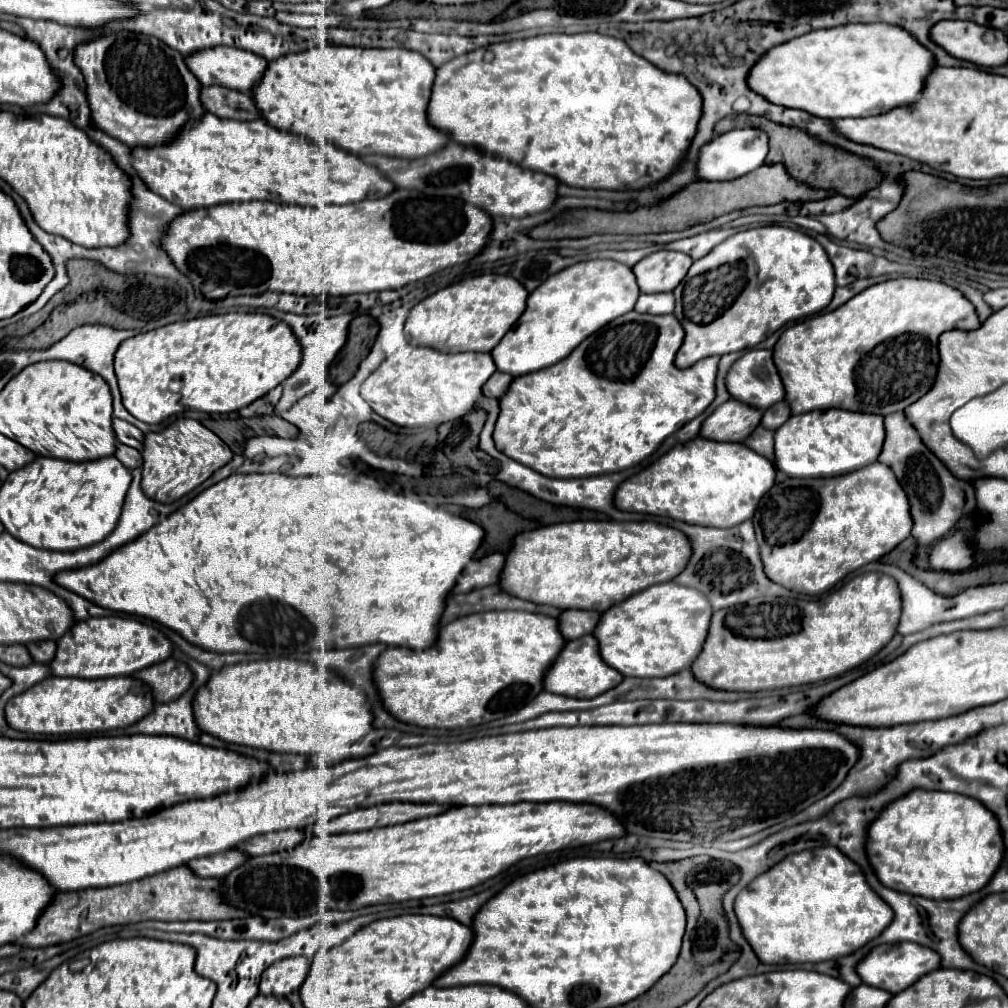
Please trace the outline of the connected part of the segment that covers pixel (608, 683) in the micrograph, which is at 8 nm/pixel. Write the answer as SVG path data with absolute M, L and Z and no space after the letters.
M592 634L582 636L580 640L570 640L564 644L564 652L556 658L556 666L548 668L548 676L544 676L544 690L556 692L562 696L576 696L576 698L592 698L598 696L616 684L620 684L622 674L604 664L604 660L598 654L598 642Z

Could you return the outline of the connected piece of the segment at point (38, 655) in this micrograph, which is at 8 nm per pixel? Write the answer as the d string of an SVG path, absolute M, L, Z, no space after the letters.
M52 640L32 642L32 644L26 644L26 648L34 662L44 662L44 664L48 664L48 660L52 660L54 652L56 652L56 644Z

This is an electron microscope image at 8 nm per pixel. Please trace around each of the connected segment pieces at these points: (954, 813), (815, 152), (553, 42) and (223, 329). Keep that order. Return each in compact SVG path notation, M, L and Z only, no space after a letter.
M916 788L908 792L908 796L888 804L888 808L880 812L872 824L868 824L866 852L874 874L886 888L932 900L952 900L976 892L988 884L1000 866L1004 842L1000 826L996 824L996 816L992 816L992 812L988 812L980 802L952 792Z
M732 114L732 116L726 116L724 120L718 120L716 122L716 128L714 132L716 134L724 134L728 130L734 130L734 128L758 128L762 132L768 134L770 138L770 152L766 156L766 164L784 164L788 174L802 182L802 184L808 184L810 188L820 188L820 190L834 190L836 194L842 194L846 198L856 198L856 196L862 196L866 190L874 188L876 186L876 168L872 162L860 158L860 156L854 156L850 152L844 152L844 150L836 150L834 146L828 146L828 144L820 144L816 138L808 136L804 130L798 130L798 128L788 128L788 126L780 126L764 116L750 116L750 114Z
M584 32L584 34L544 34L534 36L526 40L512 40L512 42L500 42L490 44L478 50L472 50L468 54L462 54L458 58L452 58L450 62L442 64L436 70L436 80L432 86L432 98L428 104L428 122L436 126L436 130L446 132L450 140L460 142L462 146L476 146L476 150L484 154L492 154L496 158L504 158L508 162L518 164L520 168L546 172L548 176L554 176L556 180L574 186L574 188L604 188L604 190L636 190L648 184L654 184L668 174L674 172L680 158L684 156L684 150L690 146L692 136L696 132L696 124L700 120L700 104L702 98L696 92L684 76L678 74L666 74L648 60L634 54L624 40L604 36L598 32Z
M228 312L172 322L124 340L114 354L114 370L124 408L146 424L160 424L168 416L184 410L234 412L252 404L298 368L302 356L300 350L296 336L280 320L258 312Z

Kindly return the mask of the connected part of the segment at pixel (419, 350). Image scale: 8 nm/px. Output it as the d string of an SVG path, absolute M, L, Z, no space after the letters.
M402 346L366 378L360 394L378 416L392 424L408 428L442 424L464 416L482 396L484 380L494 372L496 366L490 354L444 354L422 346Z

